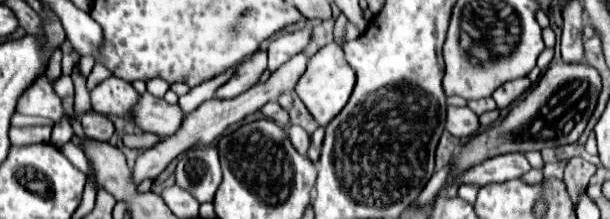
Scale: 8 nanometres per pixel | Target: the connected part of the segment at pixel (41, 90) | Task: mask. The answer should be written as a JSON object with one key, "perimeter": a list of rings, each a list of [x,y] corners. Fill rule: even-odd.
{"perimeter":[[[44,73],[36,77],[36,83],[32,83],[32,87],[24,95],[20,95],[16,111],[24,113],[24,115],[46,117],[46,119],[52,119],[54,123],[58,123],[64,115],[62,101],[54,93],[52,83],[48,81],[48,77]]]}

